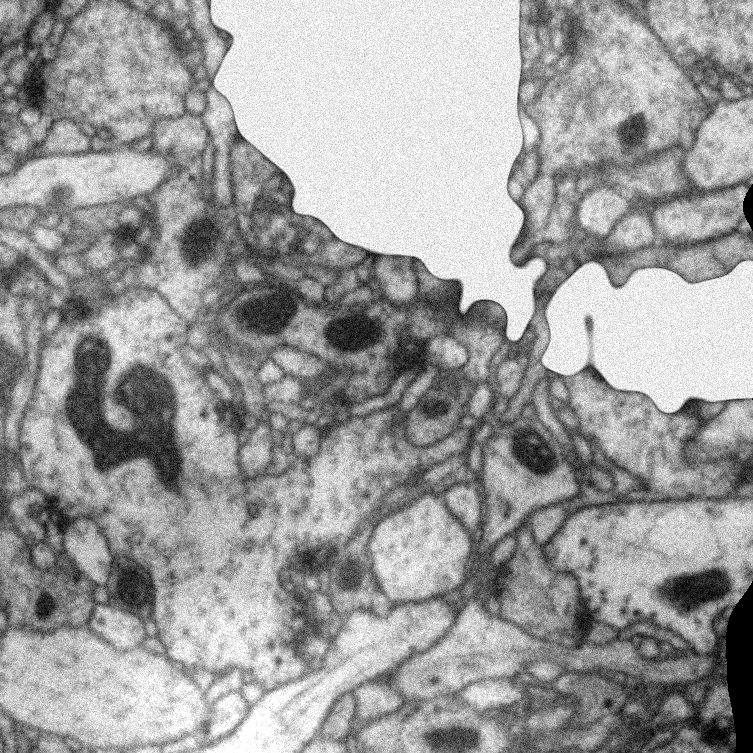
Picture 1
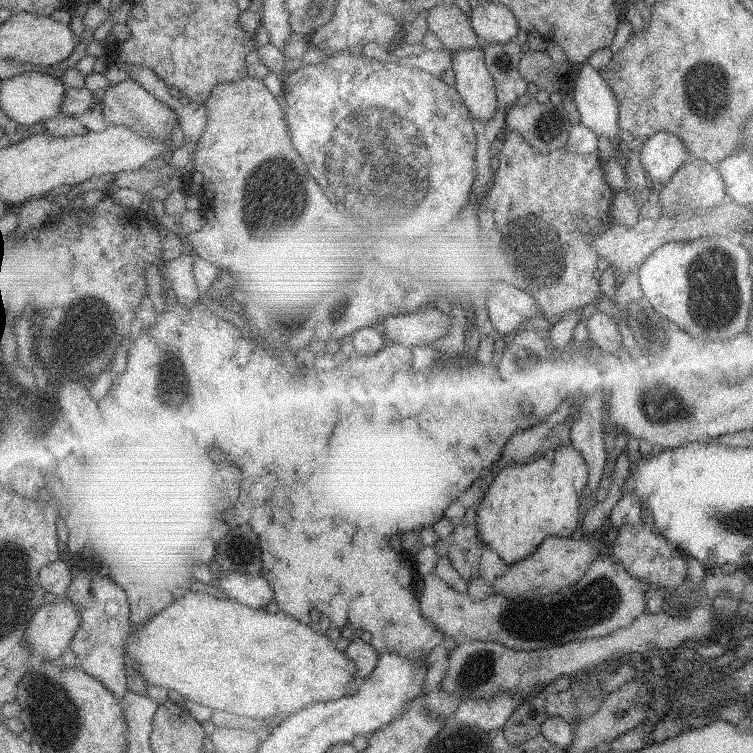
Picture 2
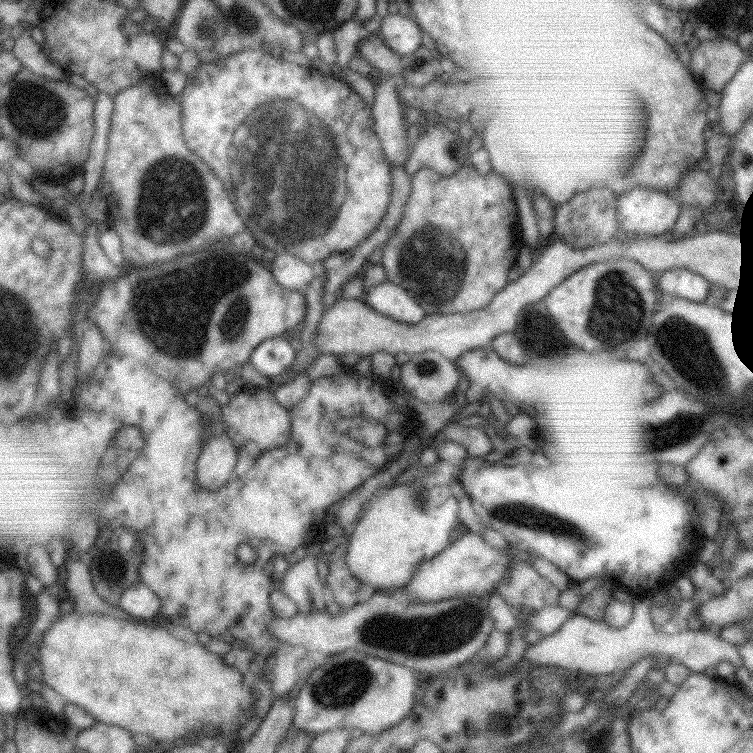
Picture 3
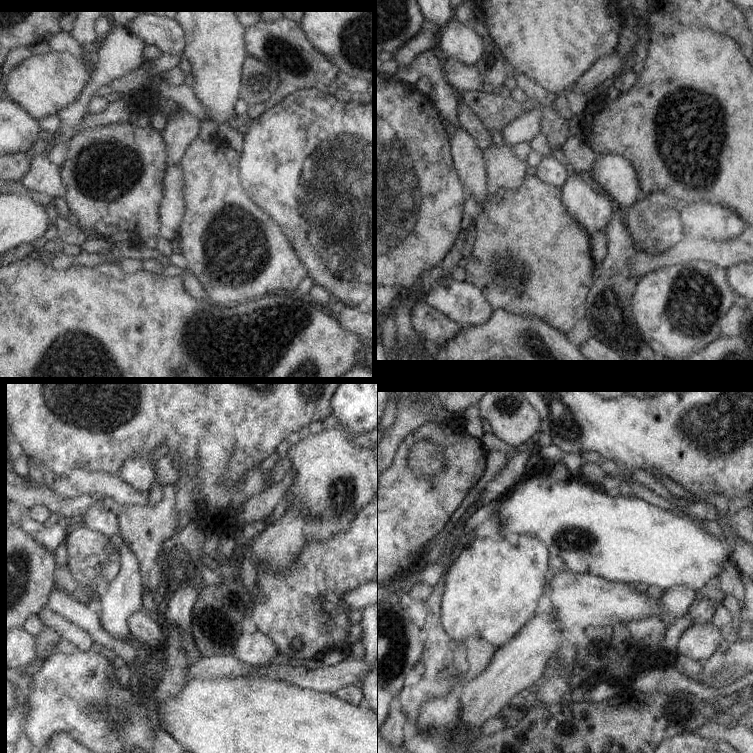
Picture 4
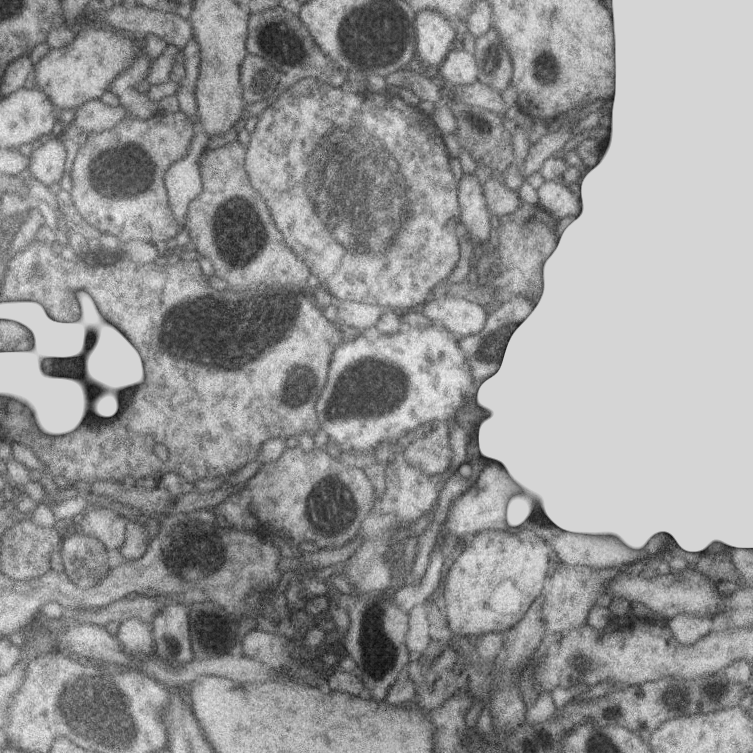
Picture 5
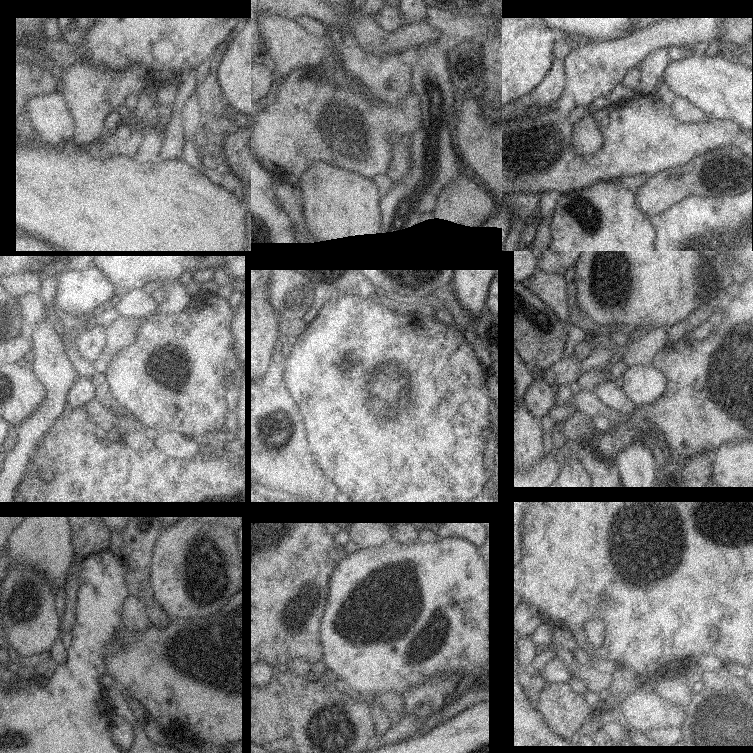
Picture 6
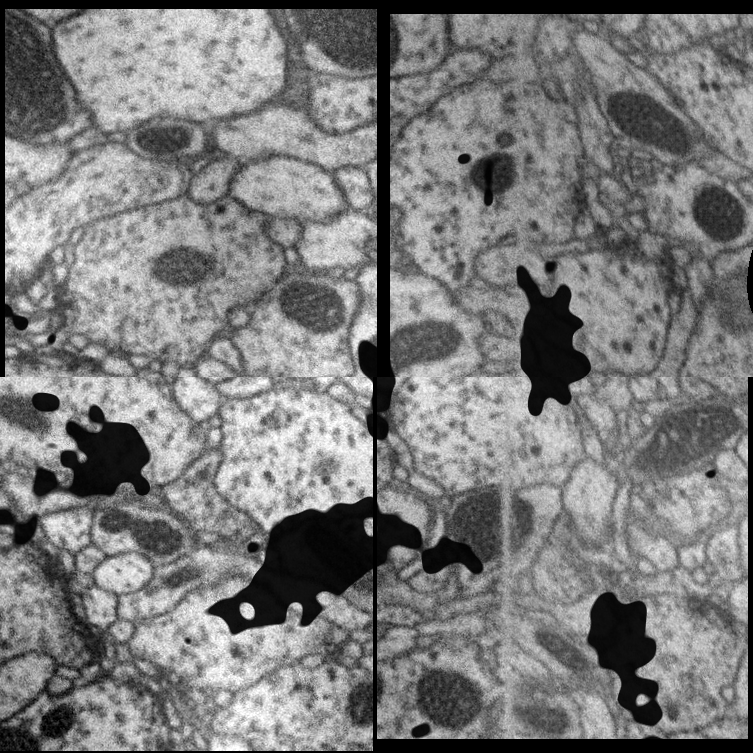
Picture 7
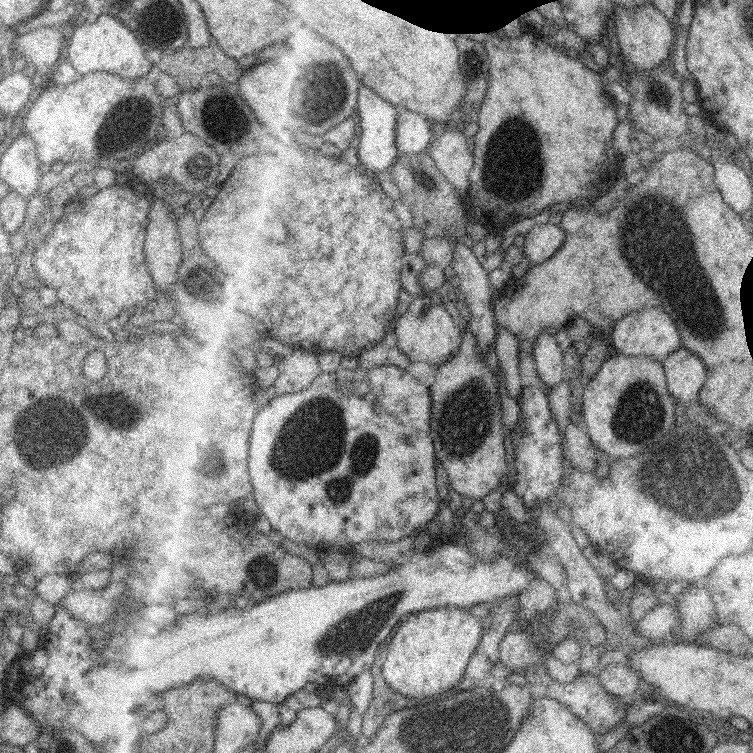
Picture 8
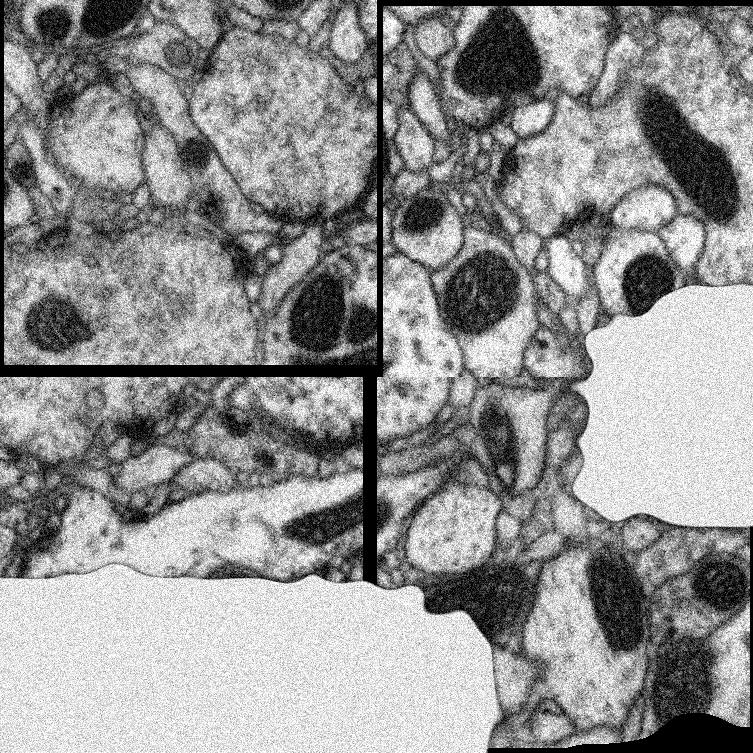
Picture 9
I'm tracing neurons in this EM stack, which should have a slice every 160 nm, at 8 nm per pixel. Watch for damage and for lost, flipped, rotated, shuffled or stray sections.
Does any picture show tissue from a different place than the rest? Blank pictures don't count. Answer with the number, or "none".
7

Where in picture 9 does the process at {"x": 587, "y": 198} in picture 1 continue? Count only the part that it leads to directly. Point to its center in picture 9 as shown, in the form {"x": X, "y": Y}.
{"x": 529, "y": 120}

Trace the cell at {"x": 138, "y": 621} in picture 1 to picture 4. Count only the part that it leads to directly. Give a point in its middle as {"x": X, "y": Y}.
{"x": 255, "y": 648}

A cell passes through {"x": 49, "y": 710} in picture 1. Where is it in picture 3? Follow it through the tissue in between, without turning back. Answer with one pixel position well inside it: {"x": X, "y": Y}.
{"x": 133, "y": 676}

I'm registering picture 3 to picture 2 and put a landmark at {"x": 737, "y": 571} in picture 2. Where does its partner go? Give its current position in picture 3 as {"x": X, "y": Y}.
{"x": 607, "y": 590}

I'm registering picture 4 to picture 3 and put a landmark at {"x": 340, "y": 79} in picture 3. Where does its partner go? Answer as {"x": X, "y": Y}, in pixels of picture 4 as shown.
{"x": 407, "y": 87}

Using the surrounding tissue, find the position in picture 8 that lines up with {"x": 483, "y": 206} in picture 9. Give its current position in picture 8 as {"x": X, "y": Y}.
{"x": 487, "y": 326}

